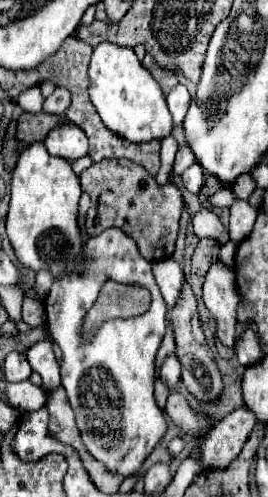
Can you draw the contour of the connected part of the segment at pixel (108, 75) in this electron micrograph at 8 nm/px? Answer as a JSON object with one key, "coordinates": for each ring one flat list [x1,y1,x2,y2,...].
{"coordinates":[[110,41,100,43,92,55,88,79,90,101,96,107,102,123,110,131,132,143,164,139,172,133,172,117,166,105,166,97,162,95,158,83,148,73,148,69,144,69,144,65,138,61,132,47,122,47]]}

